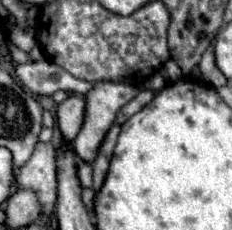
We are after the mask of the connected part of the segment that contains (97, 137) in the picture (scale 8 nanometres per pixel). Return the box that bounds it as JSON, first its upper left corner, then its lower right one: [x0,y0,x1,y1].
[74,81,138,163]

